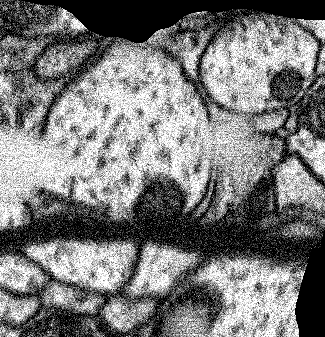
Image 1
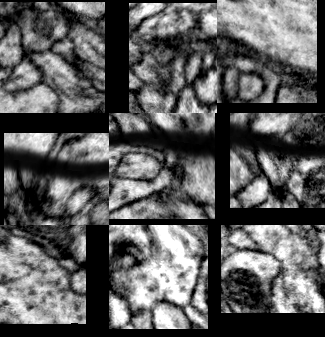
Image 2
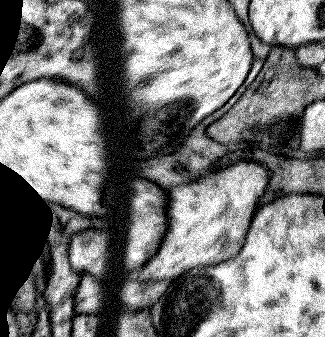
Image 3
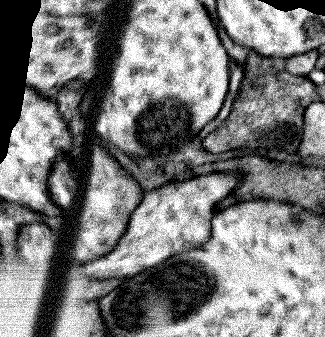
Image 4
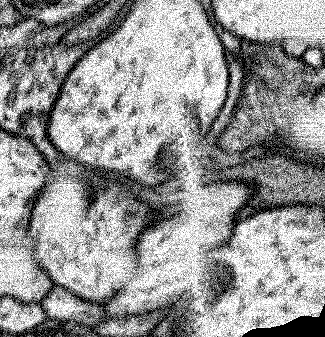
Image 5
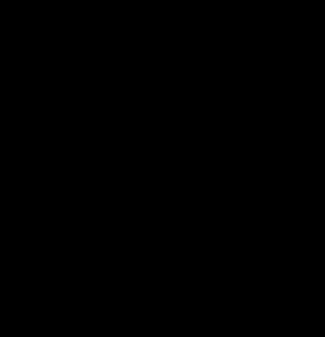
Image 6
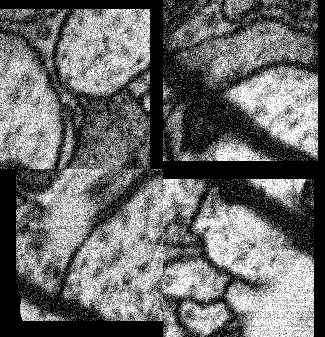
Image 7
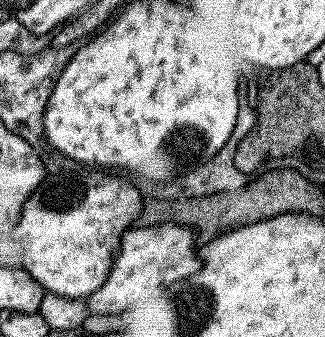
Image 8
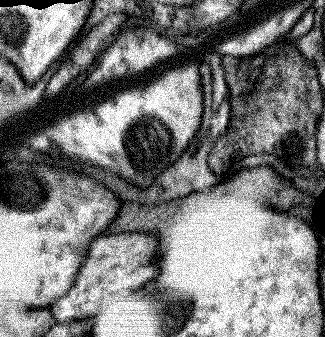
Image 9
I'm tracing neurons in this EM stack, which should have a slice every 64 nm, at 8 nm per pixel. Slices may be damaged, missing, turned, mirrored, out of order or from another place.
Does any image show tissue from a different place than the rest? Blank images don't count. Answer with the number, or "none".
2

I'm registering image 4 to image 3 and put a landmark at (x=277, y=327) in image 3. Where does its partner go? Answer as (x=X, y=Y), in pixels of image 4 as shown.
(x=267, y=310)

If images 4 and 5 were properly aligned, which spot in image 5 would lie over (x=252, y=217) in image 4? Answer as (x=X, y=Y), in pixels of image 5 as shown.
(x=286, y=219)

